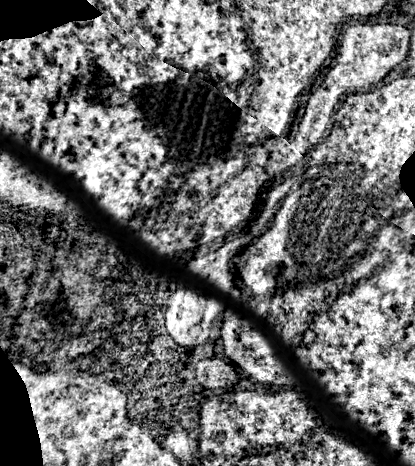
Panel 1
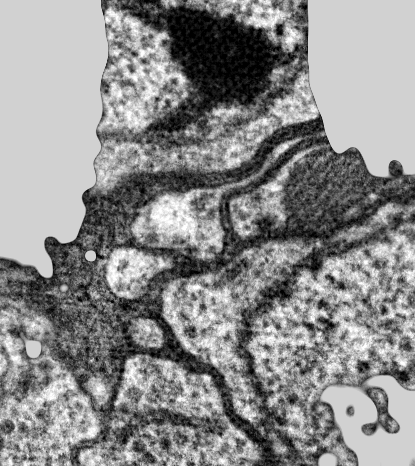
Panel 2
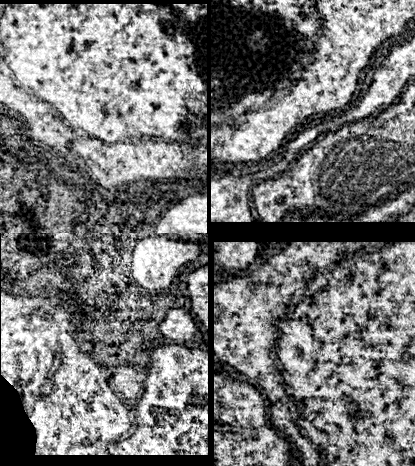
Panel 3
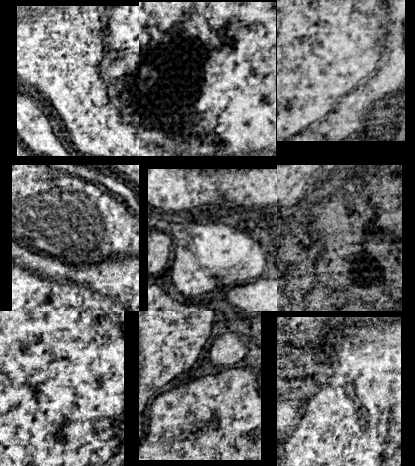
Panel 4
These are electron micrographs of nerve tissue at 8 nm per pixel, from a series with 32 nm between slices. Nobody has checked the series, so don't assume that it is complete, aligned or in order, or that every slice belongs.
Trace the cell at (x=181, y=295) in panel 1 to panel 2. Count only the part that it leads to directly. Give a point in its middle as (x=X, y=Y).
(x=129, y=272)

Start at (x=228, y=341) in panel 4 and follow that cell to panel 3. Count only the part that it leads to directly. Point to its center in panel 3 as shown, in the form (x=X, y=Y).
(x=179, y=326)

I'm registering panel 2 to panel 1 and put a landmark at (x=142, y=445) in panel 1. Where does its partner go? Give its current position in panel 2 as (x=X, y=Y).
(x=65, y=378)

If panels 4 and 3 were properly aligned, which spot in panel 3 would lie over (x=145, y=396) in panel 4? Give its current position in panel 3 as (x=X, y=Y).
(x=267, y=386)

